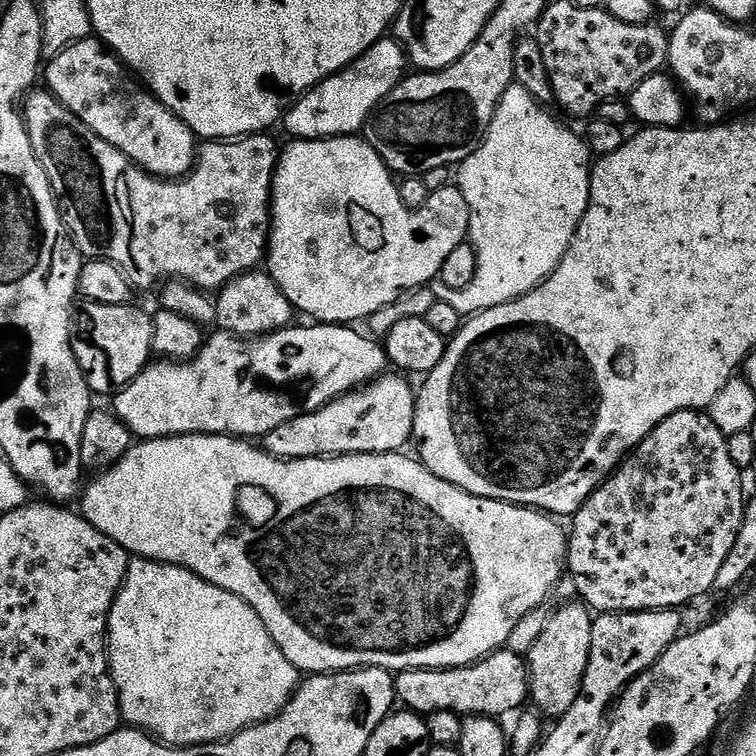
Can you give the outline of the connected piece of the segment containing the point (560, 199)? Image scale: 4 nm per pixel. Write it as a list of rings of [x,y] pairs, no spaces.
[[[512,83],[506,90],[506,94],[502,94],[502,98],[498,102],[498,110],[494,114],[494,118],[488,127],[488,134],[484,137],[484,141],[479,148],[469,154],[464,161],[458,166],[458,187],[462,195],[466,198],[466,206],[470,206],[470,226],[468,227],[468,235],[472,249],[476,251],[478,258],[478,270],[474,282],[470,282],[470,286],[466,286],[462,290],[450,290],[445,284],[437,283],[434,291],[437,300],[445,300],[450,306],[454,306],[454,310],[458,310],[461,317],[471,318],[478,312],[485,312],[494,306],[502,306],[506,302],[516,300],[526,293],[532,292],[539,284],[544,283],[549,276],[556,273],[556,269],[560,267],[562,258],[566,254],[566,250],[570,246],[570,242],[574,238],[574,234],[578,230],[578,226],[582,222],[582,218],[588,209],[588,199],[590,198],[590,182],[592,174],[589,168],[590,153],[587,143],[583,139],[580,140],[567,128],[564,124],[559,124],[550,113],[547,107],[531,96],[525,86],[518,83]]]

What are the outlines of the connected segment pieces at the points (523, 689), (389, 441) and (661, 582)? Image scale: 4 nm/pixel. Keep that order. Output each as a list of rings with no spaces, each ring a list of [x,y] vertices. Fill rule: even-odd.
[[[497,650],[483,660],[461,668],[411,668],[397,672],[396,699],[407,711],[459,712],[465,716],[504,718],[507,712],[520,708],[529,699],[528,665],[516,650]]]
[[[385,374],[363,388],[347,392],[338,397],[317,412],[305,412],[303,416],[294,418],[290,422],[282,422],[278,430],[270,430],[270,434],[263,437],[263,447],[271,456],[279,460],[305,460],[315,456],[350,456],[358,452],[400,452],[407,440],[413,439],[414,414],[416,413],[417,393],[407,384],[405,377],[400,374]]]
[[[704,410],[694,412],[675,412],[670,414],[649,434],[634,451],[625,456],[619,468],[597,488],[594,495],[578,509],[571,517],[572,532],[567,533],[568,555],[566,557],[567,571],[574,578],[576,595],[593,613],[606,612],[667,612],[683,609],[683,604],[696,600],[699,596],[709,595],[714,586],[714,578],[718,578],[718,570],[722,570],[722,562],[730,550],[734,550],[734,542],[740,533],[744,517],[744,480],[742,470],[734,466],[734,458],[730,458],[728,437],[711,420],[709,413]]]

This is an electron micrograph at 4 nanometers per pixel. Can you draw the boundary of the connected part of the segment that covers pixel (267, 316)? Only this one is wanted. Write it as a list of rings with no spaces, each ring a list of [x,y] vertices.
[[[264,270],[244,272],[238,278],[234,278],[225,288],[219,289],[214,303],[216,324],[232,336],[245,338],[270,336],[273,332],[280,332],[293,323],[292,303]]]

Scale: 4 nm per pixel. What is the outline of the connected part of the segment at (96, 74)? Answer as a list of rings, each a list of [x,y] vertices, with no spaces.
[[[99,38],[74,42],[47,61],[42,80],[70,114],[94,130],[98,138],[126,154],[142,171],[157,178],[183,178],[192,171],[198,137]]]

